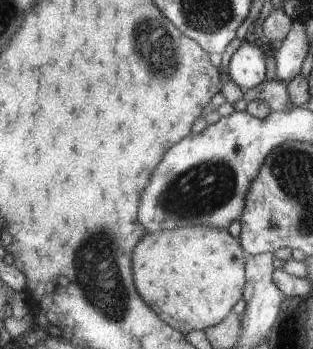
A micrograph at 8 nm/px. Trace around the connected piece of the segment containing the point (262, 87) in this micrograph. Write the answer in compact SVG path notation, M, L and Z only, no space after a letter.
M265 80L257 88L245 93L244 101L248 104L252 100L263 99L275 112L286 113L295 108L288 85L279 80Z

